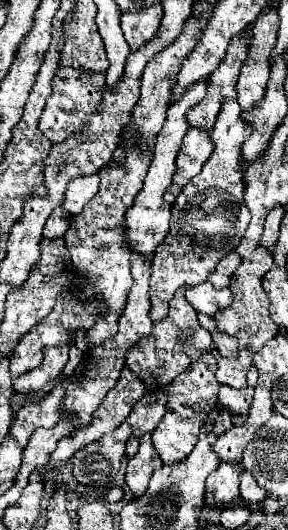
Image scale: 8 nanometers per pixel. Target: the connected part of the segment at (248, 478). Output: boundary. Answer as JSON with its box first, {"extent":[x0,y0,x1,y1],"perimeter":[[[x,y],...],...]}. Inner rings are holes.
{"extent":[240,471,266,505],"perimeter":[[[244,471],[242,477],[240,477],[240,495],[242,495],[242,499],[244,499],[246,503],[254,505],[254,503],[258,503],[258,499],[264,501],[266,491],[256,485],[256,479],[252,477],[252,473]]]}

